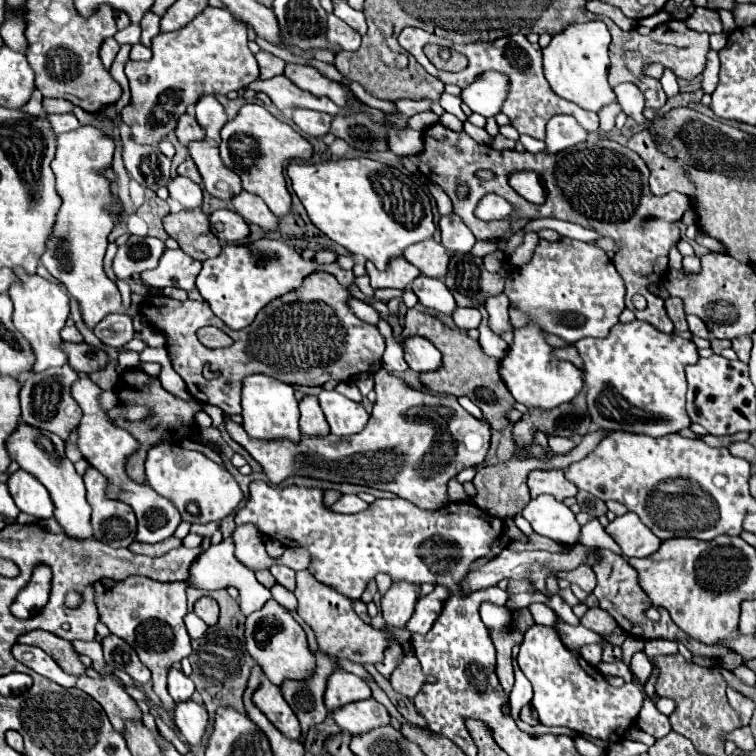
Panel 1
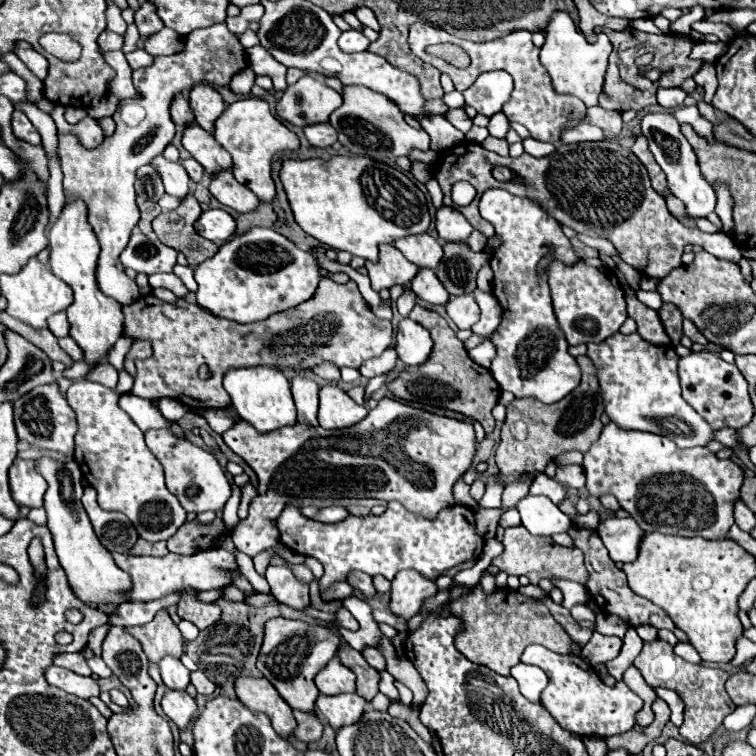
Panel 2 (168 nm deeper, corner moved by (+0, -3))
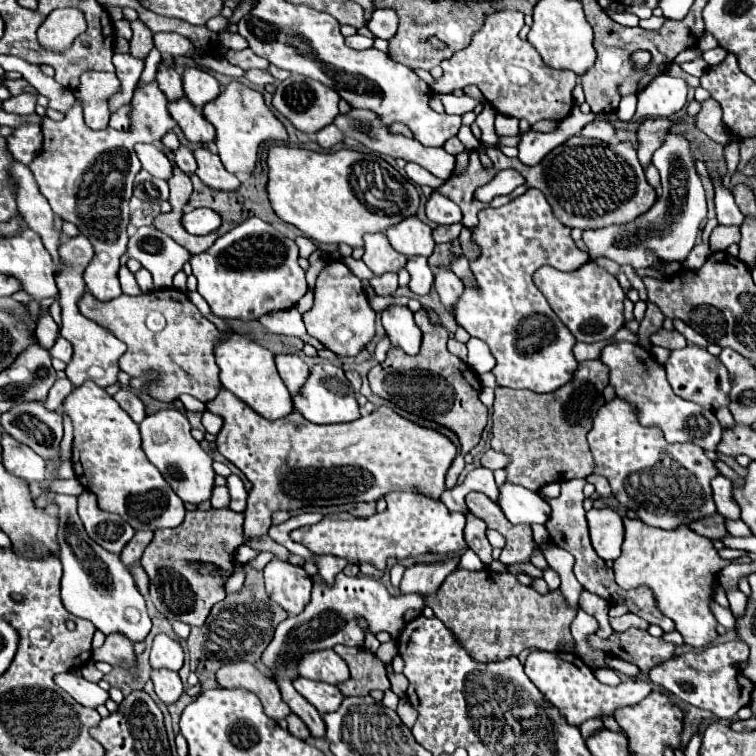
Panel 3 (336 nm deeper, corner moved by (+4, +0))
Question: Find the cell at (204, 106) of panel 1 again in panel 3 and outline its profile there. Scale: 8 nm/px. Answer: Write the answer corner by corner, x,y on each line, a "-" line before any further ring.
186,68
184,76
182,76
182,84
184,84
186,98
196,108
202,108
206,102
212,102
220,94
220,84
216,82
216,78
210,72
204,72
204,70

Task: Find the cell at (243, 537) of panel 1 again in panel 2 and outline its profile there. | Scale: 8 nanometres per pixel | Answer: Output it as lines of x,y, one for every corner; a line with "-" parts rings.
388,397
378,401
378,405
366,415
364,421
348,429
326,431
322,427
296,423
284,429
276,429
276,433
256,433
256,429
252,429
252,425
248,425
244,419
236,419
234,427
222,433
222,439
258,475
258,495
250,503
248,517
234,527
234,533
230,533
236,549
248,557
264,551
262,541
248,543
248,533
264,533
264,521
276,521
276,517
286,507
286,497
372,497
382,501
400,501
408,511
432,519
440,509
454,505
452,485
472,465
472,457
476,453
474,427
470,421
432,415

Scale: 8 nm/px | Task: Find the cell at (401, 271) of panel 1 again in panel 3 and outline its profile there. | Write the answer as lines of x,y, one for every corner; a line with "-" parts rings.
366,234
364,236
364,264
372,270
374,276
382,276
384,272
398,272
406,266
408,258
396,252
386,234

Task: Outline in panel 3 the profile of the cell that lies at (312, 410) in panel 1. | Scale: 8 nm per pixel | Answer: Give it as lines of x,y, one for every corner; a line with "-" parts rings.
280,354
280,356
276,356
276,366
278,366
278,374
284,380
286,388
290,390
290,394
292,396
300,394
300,390
304,388
306,380
308,380
308,372
310,372
310,368
304,364
304,360
294,354

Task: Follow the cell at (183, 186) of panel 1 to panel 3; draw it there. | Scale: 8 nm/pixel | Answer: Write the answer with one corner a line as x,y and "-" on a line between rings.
140,144
136,146
138,160
142,162
142,168
162,180
168,180
172,176
172,162
164,156
164,152
154,144

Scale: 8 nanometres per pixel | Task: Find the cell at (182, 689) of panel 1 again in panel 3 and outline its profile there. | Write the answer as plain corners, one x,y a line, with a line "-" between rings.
158,634
154,638
154,644
152,644
152,652
150,652
150,664
154,670
174,670
178,672
184,664
184,652
182,652
182,646
168,638
166,634

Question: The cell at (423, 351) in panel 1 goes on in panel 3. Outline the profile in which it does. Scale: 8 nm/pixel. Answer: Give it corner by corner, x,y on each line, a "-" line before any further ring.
388,306
382,312
382,324
392,346
402,348
410,356
416,356
420,352
422,332
416,326
412,310
408,306

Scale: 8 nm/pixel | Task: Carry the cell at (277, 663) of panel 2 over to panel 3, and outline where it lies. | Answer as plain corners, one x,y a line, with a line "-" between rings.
338,574
336,582
332,586
328,584
314,584
312,588
312,600
298,616
288,616
276,626
274,638
268,644
268,648
262,654
262,664
274,672
274,680
278,684
278,690
282,694
282,700
290,706
294,714
298,714
304,724
310,728
312,736
324,736
326,724
318,710
302,698
302,694
296,694
294,680
298,678
298,662
304,654
318,652
332,648
336,644
348,644
348,646
360,646
364,642
364,632
358,628
356,618
364,616
368,622
370,632
378,634
380,630
390,632
394,638
400,636
404,628
404,612
408,608
424,608
424,596
422,594
408,594
408,596
390,596
388,590
380,580
368,578
368,576
356,576
350,578
346,574

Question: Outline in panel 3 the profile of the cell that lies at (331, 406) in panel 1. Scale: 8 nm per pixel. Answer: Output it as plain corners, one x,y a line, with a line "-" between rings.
330,362
316,364
310,370
304,390
300,390
300,394
292,400
294,400
294,408
300,410
300,414
308,422
314,422
314,424
338,424
338,422
352,422
352,420
360,418
360,406
344,376
344,370

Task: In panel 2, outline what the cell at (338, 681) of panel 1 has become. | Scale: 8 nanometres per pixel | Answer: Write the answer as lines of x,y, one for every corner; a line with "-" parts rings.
334,657
330,663
314,679
316,687
324,695
338,695
338,693
354,693
356,691
356,675

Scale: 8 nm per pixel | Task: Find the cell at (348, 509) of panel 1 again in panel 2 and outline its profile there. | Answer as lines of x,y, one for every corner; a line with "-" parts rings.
326,507
314,515
314,521
336,521
338,523
346,517
348,517
348,511
344,507

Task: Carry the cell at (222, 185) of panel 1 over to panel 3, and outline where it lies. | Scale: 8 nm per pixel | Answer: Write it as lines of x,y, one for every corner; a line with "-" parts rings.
186,98
178,102
170,102
168,110
170,110
170,116
176,120
176,124
182,128
184,136
192,144
214,144
216,142
214,126
204,118
202,110
196,110

